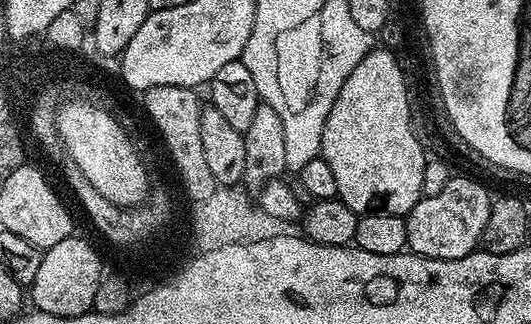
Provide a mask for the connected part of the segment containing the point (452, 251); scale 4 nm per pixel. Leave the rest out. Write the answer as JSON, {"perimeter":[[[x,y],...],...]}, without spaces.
{"perimeter":[[[451,176],[448,184],[438,194],[422,196],[416,207],[412,207],[412,211],[406,214],[406,244],[409,252],[437,261],[464,259],[479,248],[484,223],[488,223],[491,200],[492,193],[480,182],[470,177]]]}

